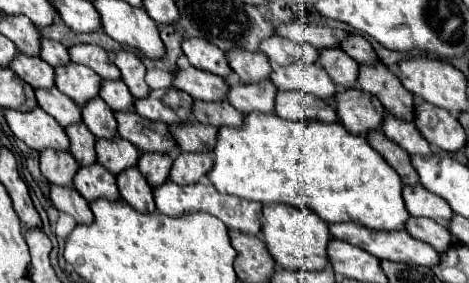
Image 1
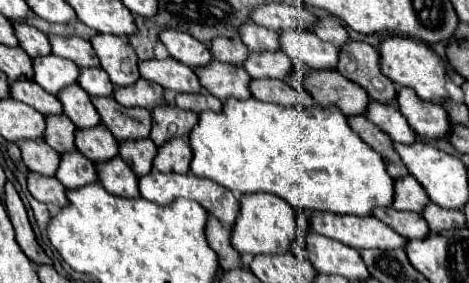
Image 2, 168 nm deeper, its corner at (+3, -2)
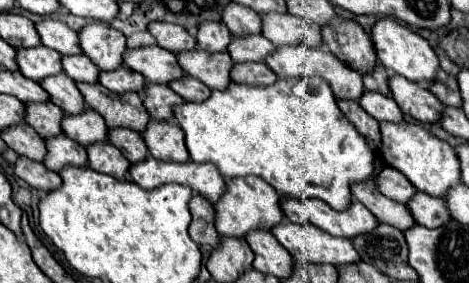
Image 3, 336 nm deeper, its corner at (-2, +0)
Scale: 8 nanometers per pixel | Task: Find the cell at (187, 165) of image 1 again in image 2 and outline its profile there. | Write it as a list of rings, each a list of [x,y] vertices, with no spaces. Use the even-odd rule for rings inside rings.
[[[170,139],[158,147],[158,155],[154,157],[154,169],[162,173],[188,173],[192,161],[192,149],[186,139]]]

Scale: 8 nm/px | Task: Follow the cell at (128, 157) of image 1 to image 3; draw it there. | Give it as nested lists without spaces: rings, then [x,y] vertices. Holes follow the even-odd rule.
[[[91,109],[81,115],[65,115],[63,119],[63,133],[83,147],[107,141],[107,131],[103,117]]]

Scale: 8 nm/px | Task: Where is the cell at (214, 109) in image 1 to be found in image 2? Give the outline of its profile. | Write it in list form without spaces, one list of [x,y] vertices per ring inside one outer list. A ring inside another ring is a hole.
[[[178,93],[176,95],[176,105],[180,109],[188,109],[194,113],[200,111],[220,111],[222,109],[222,101],[210,93]]]

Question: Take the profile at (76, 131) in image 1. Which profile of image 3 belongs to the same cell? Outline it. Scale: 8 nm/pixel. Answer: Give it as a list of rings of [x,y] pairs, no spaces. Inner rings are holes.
[[[27,103],[27,125],[31,125],[43,139],[51,139],[63,133],[61,121],[65,113],[55,103]]]

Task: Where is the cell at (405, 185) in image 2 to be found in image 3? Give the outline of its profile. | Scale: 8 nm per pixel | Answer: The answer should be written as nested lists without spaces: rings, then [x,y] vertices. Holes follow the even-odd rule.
[[[385,167],[385,169],[379,173],[377,189],[379,189],[385,197],[389,197],[389,199],[393,199],[393,201],[397,201],[397,203],[403,203],[403,205],[409,203],[411,197],[417,193],[417,189],[407,181],[407,177],[405,177],[401,171],[393,169],[393,167]]]

